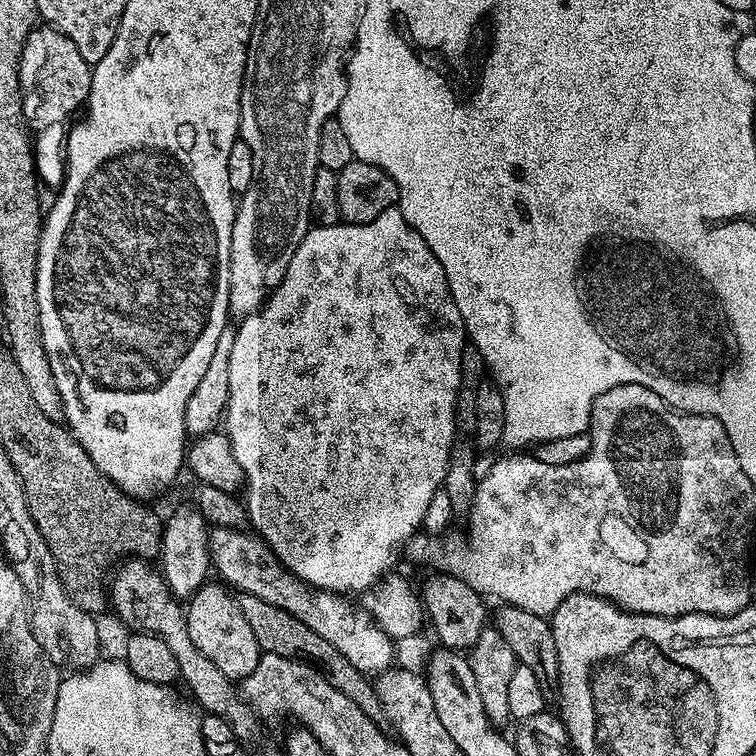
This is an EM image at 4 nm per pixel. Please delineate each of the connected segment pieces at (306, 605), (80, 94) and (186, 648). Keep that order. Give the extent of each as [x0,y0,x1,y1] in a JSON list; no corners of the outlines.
[[208,526,394,674],[20,26,93,130],[110,558,261,742]]

